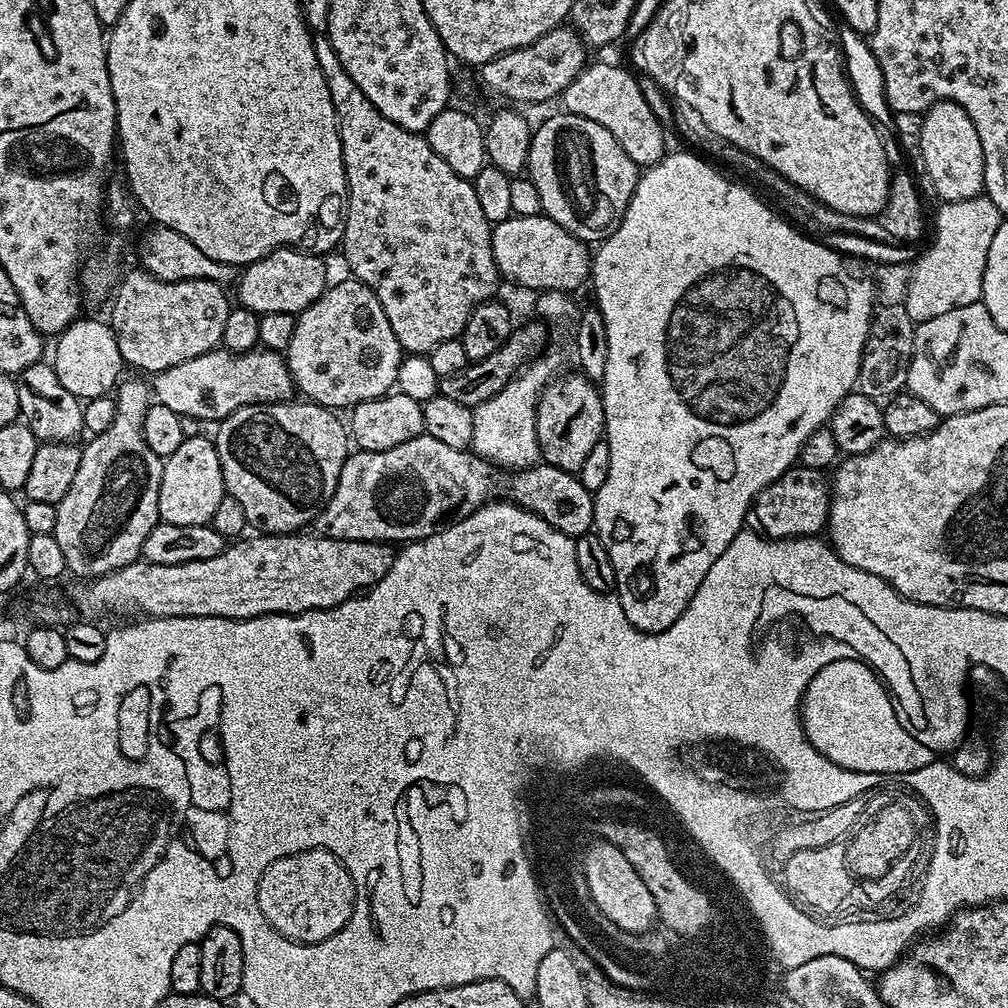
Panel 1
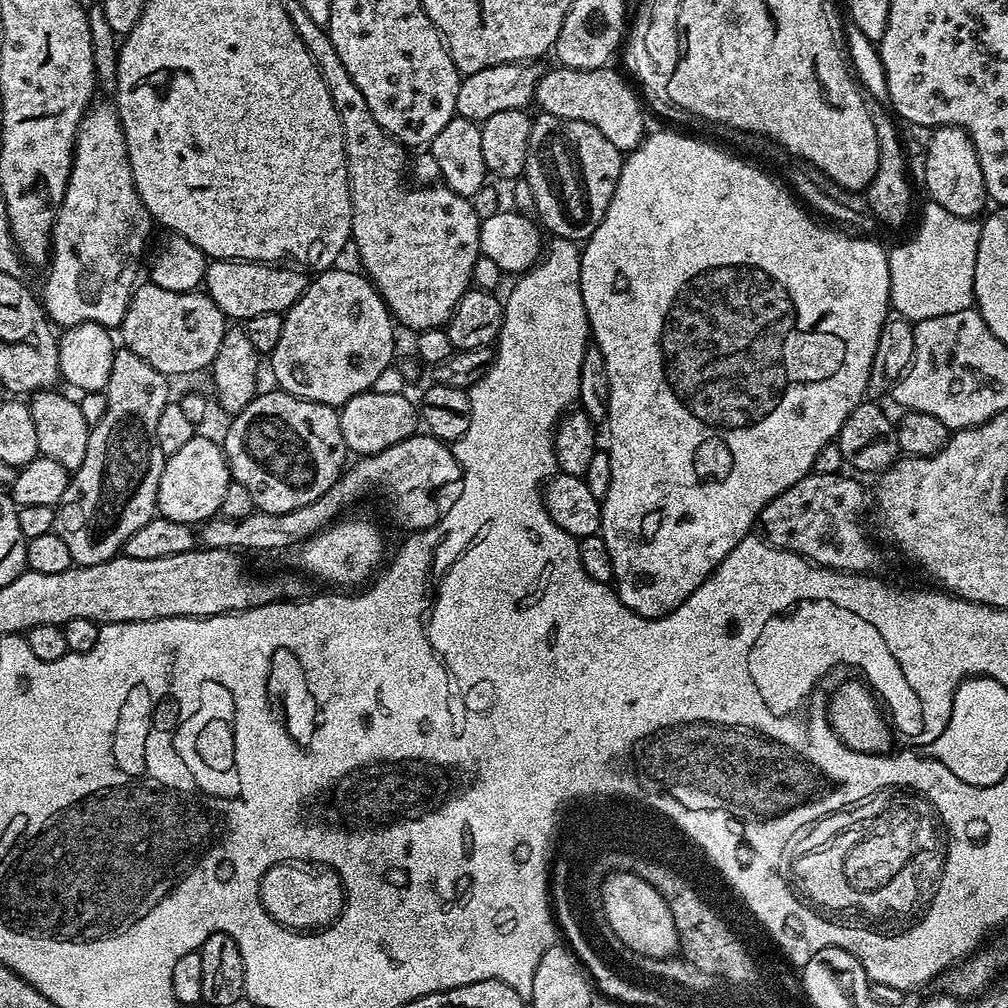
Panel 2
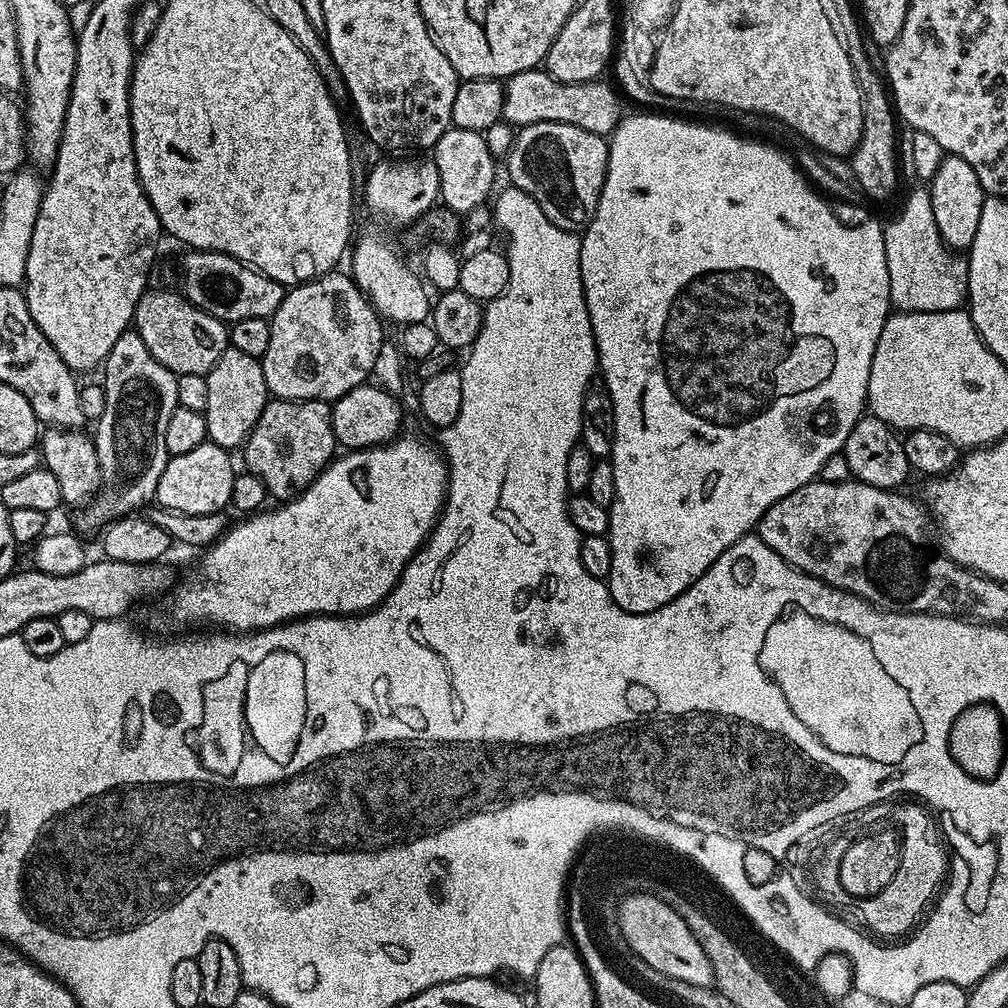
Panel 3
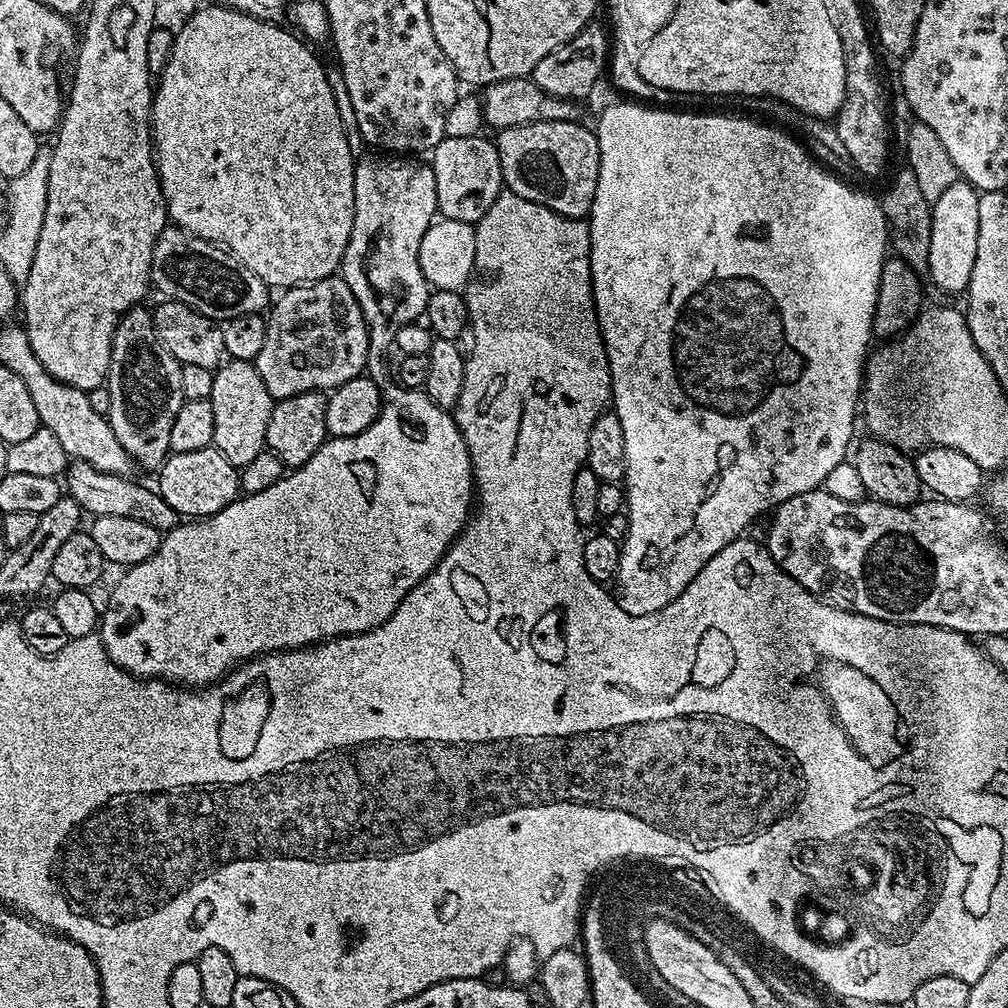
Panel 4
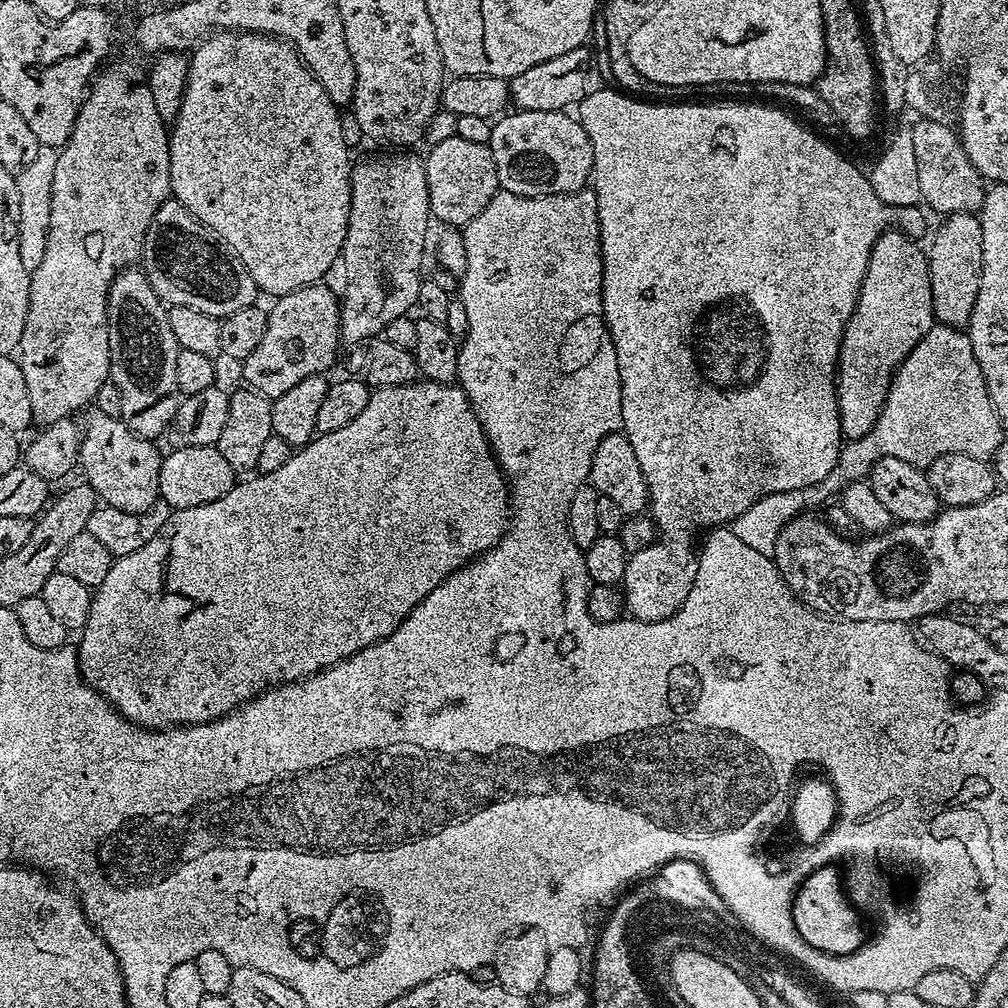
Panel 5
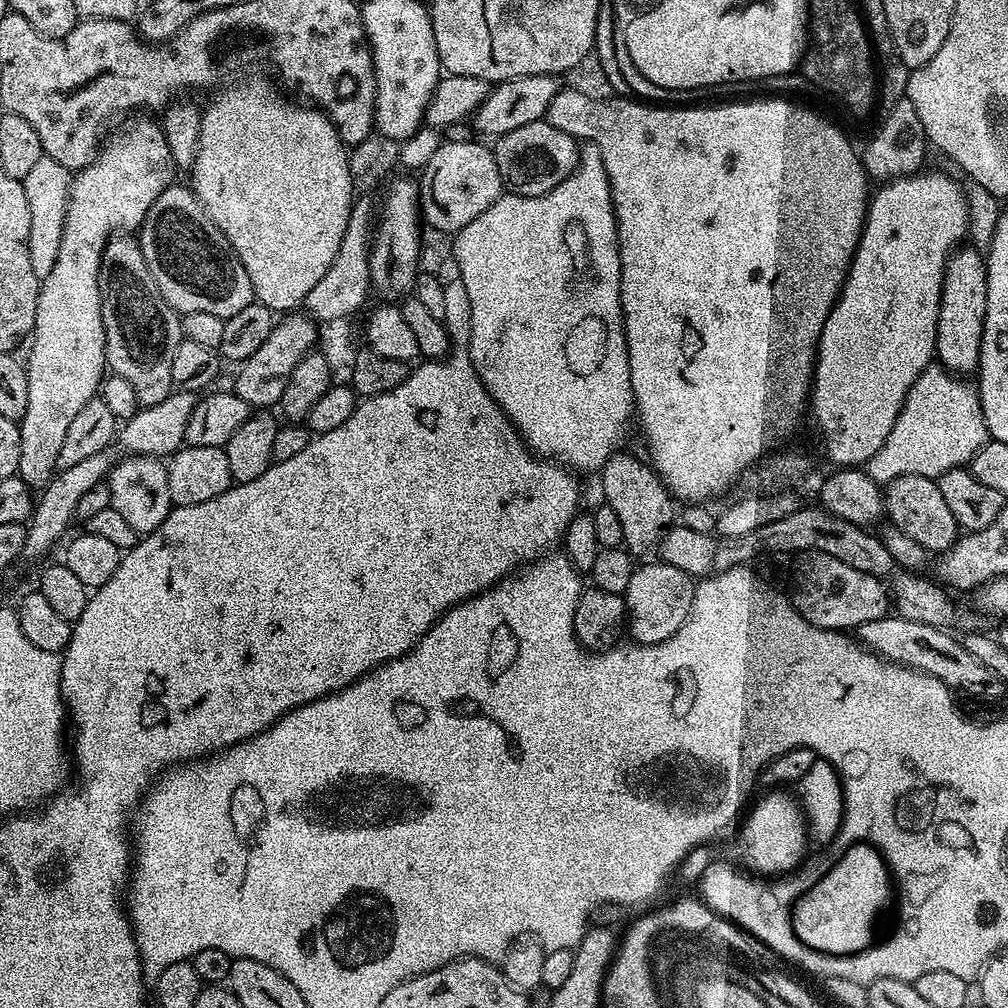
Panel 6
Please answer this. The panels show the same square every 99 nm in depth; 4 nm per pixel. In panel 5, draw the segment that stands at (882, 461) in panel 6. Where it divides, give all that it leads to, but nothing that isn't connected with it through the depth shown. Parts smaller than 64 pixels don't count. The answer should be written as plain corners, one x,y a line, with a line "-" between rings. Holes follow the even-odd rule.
936,322
922,338
922,342
897,368
876,428
870,430
870,434
866,434
860,440
845,443
842,448
842,459
834,466
834,470
830,470
830,474
826,474
822,482
806,486
808,504
814,505
816,510
823,509
831,496
832,499
839,497
840,491
849,480
865,479
876,465
876,461
884,458
902,458
902,462
910,462
922,469
927,469
928,465
934,462
934,458
942,458
944,454
970,454
979,460
988,460
995,457
996,451
1005,439
1006,430
1000,425
998,414
990,402
990,394
986,390
978,358
974,358
974,350
967,331
947,328
945,324

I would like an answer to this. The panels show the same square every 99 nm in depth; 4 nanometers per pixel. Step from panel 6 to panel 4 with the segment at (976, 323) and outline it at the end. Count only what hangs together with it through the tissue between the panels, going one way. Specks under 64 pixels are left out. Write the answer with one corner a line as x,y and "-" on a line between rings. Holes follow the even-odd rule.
956,179
946,188
941,198
932,202
932,221
930,222
930,250
928,251
927,275
932,275
932,280
944,292
967,293
970,274
974,270
974,258
978,258
978,202
980,192
973,188
967,180

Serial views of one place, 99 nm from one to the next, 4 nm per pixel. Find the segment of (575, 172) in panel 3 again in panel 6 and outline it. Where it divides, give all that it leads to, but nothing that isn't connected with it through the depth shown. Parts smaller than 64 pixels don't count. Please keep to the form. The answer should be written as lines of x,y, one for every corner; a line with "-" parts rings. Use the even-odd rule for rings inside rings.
547,119
518,126
518,130
510,130
510,134
499,137
494,144
498,174
505,189
517,196
541,196
554,190
576,169
580,150
576,137
558,130
558,126
550,126

